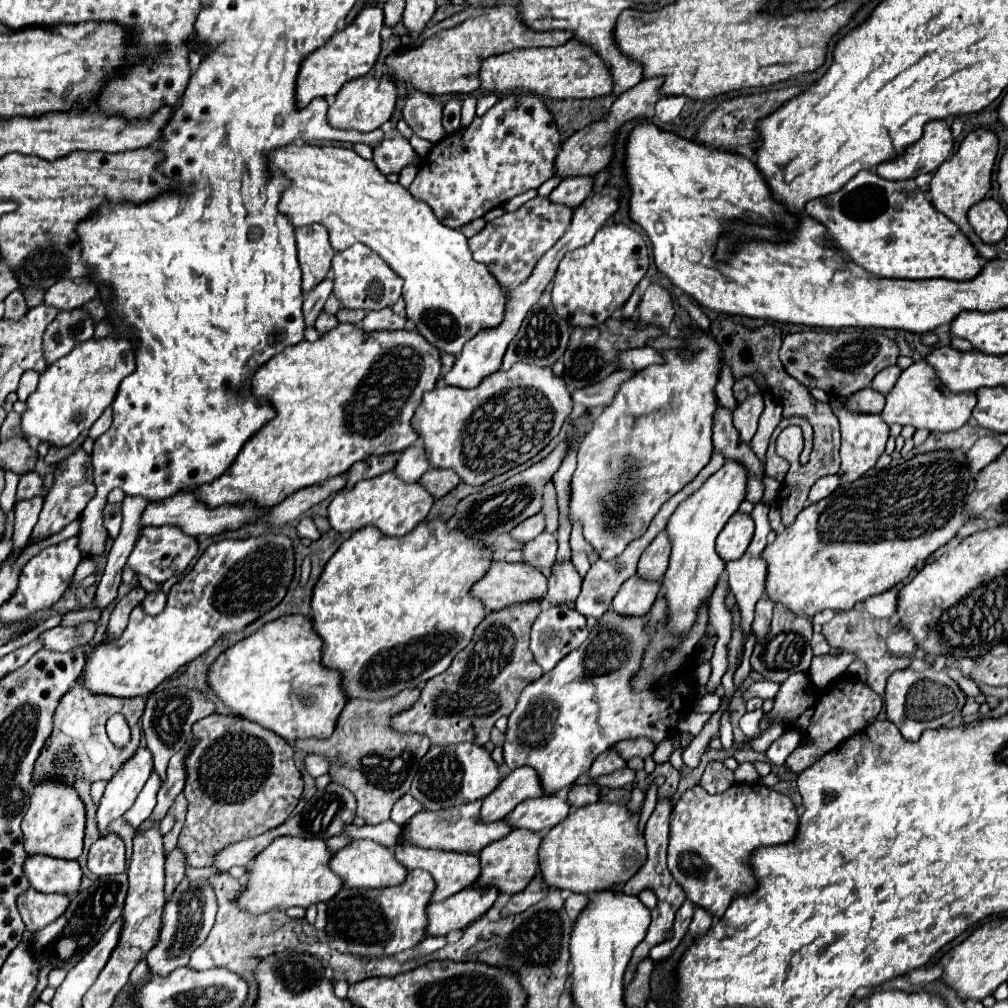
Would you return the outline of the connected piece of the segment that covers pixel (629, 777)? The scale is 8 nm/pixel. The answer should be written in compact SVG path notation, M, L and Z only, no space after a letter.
M621 768L621 770L617 770L617 772L613 772L613 774L609 774L609 776L603 776L603 778L599 778L597 782L601 784L601 786L611 786L611 788L619 788L619 786L627 786L627 784L633 784L635 782L635 770L631 770L631 768Z

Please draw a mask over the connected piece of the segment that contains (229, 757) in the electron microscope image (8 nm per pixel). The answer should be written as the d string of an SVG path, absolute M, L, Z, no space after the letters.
M209 714L193 724L193 738L195 744L185 758L187 782L183 788L189 810L185 826L179 834L177 848L185 854L191 866L205 868L209 866L209 860L213 858L213 852L217 852L217 848L225 848L225 844L245 838L255 838L267 830L281 826L291 816L301 798L303 778L293 762L293 746L285 738L261 728L255 722L235 716Z

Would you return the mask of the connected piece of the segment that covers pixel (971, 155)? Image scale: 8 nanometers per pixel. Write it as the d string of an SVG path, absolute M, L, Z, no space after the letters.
M977 128L977 130L969 132L965 136L965 140L959 144L959 150L935 170L933 180L929 184L929 194L931 194L933 206L939 212L943 212L951 222L955 222L975 248L981 240L977 240L977 234L973 232L973 228L969 228L967 210L971 206L975 206L977 202L981 202L983 196L991 188L991 170L993 170L995 156L997 156L997 144L999 144L999 140L991 130Z

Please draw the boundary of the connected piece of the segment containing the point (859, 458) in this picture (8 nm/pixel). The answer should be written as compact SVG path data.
M833 397L830 400L830 406L833 413L841 422L841 468L837 476L841 482L853 482L861 478L867 470L875 466L879 456L885 452L885 444L889 438L889 426L879 418L879 414L853 414L845 407L841 406Z

